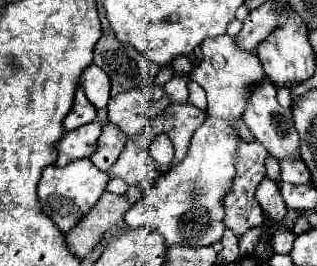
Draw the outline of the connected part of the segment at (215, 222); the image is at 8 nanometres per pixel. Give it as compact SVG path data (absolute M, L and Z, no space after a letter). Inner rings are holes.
M230 35L206 39L202 43L202 53L202 63L194 67L190 75L208 95L208 119L196 129L186 159L158 177L156 183L144 191L144 197L124 213L128 227L150 227L164 235L168 247L174 243L212 245L220 241L224 233L222 195L232 187L234 155L240 143L232 121L240 119L240 113L246 109L250 99L248 85L264 77L258 55L238 49Z

